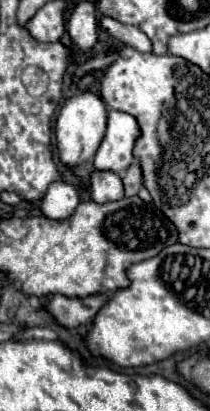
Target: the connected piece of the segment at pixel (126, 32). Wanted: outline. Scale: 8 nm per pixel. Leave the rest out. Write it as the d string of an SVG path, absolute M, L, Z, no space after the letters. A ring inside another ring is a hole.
M101 16L101 22L99 26L115 40L127 44L127 46L133 46L137 48L139 52L151 52L153 46L151 46L151 40L141 32L137 30L135 26L127 26L127 24L121 24L109 16Z

